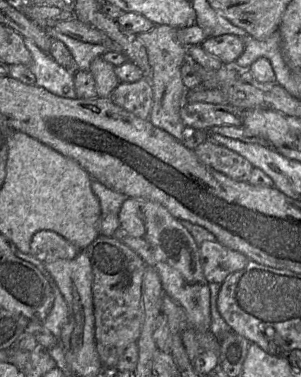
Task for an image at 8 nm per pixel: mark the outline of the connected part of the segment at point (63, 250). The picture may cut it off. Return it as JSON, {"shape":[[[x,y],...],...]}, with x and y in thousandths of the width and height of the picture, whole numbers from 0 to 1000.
{"shape":[[[136,610],[110,623],[96,674],[146,695],[189,687],[239,687],[262,668],[266,663],[246,647],[193,618]]]}

